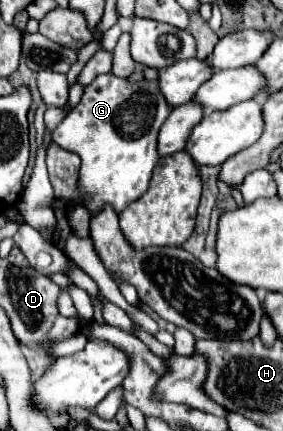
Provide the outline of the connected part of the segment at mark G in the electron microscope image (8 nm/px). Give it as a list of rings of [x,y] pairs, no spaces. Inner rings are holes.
[[[105,73],[85,89],[81,103],[57,125],[51,133],[53,141],[81,157],[79,191],[87,197],[85,205],[91,215],[107,203],[119,213],[139,193],[147,191],[153,167],[159,161],[157,133],[169,113],[171,105],[155,81],[129,83],[113,73]]]

